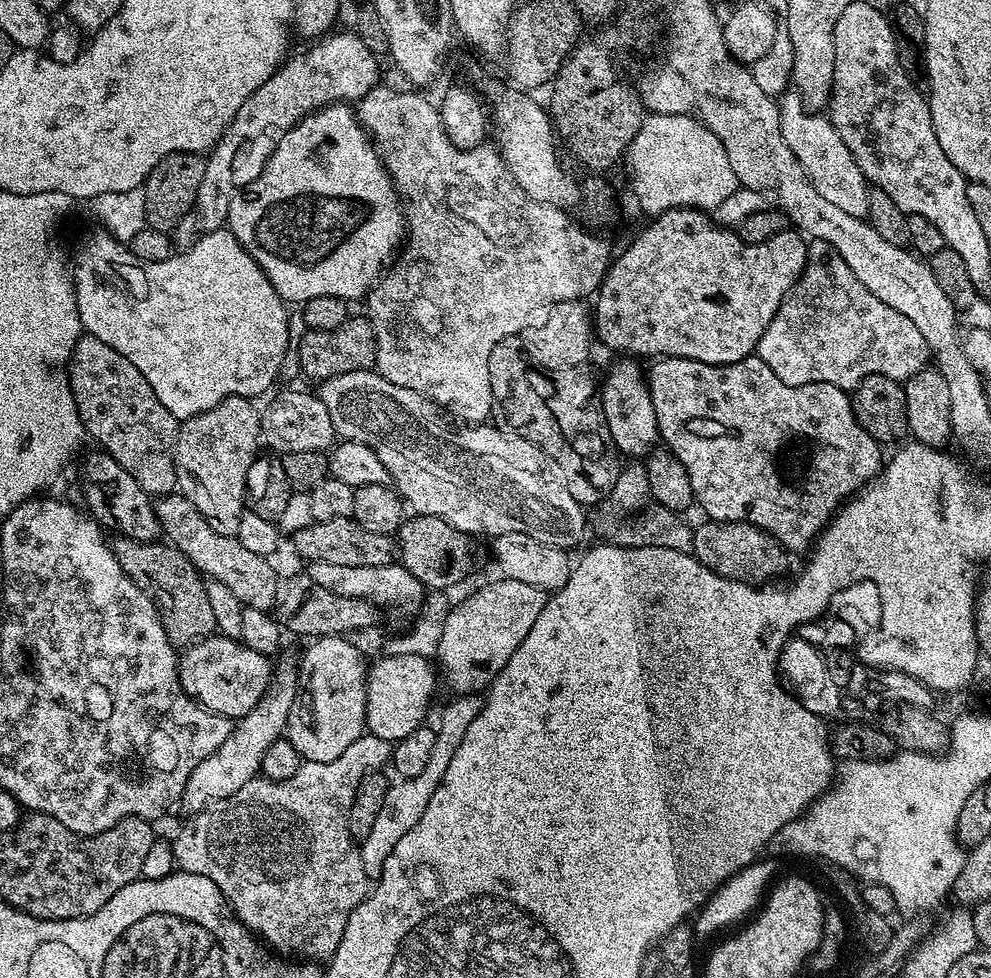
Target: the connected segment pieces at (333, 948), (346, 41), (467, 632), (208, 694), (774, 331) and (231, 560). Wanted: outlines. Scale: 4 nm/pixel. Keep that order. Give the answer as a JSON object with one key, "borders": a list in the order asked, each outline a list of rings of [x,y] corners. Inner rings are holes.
{"borders":[[[[365,734],[358,738],[358,742],[353,742],[350,747],[343,752],[342,758],[334,758],[334,762],[314,762],[309,760],[301,763],[300,769],[293,776],[285,780],[270,780],[267,778],[257,778],[246,782],[242,790],[230,794],[230,798],[216,800],[208,808],[195,813],[192,820],[176,836],[176,841],[172,844],[172,852],[176,855],[179,871],[190,874],[202,874],[222,890],[222,894],[232,907],[234,915],[252,931],[253,936],[259,938],[267,947],[280,954],[291,954],[304,962],[327,962],[338,950],[338,942],[342,942],[342,934],[346,930],[346,922],[360,903],[368,897],[370,891],[370,878],[362,866],[359,847],[354,843],[350,830],[348,829],[347,812],[354,802],[354,794],[366,778],[366,774],[381,771],[391,761],[393,741],[383,740],[371,734]]],[[[336,30],[313,44],[316,44],[313,48],[297,56],[289,55],[278,71],[242,102],[242,110],[234,114],[234,122],[230,122],[224,137],[207,153],[205,174],[194,207],[199,227],[204,232],[213,232],[227,225],[232,197],[248,185],[248,140],[260,140],[270,135],[272,128],[276,134],[283,134],[327,104],[363,101],[381,83],[382,65],[376,61],[377,53],[355,31]]],[[[504,577],[480,587],[458,606],[453,605],[443,622],[437,661],[446,672],[446,682],[455,695],[485,691],[494,677],[505,668],[515,650],[525,640],[545,609],[548,594],[543,588]]],[[[206,636],[187,645],[181,652],[184,653],[178,656],[178,675],[184,693],[209,712],[217,712],[233,722],[258,706],[272,681],[273,661],[229,636]]],[[[812,240],[808,244],[804,272],[788,291],[788,297],[774,314],[770,326],[766,326],[758,355],[770,370],[774,370],[774,374],[778,374],[778,378],[782,378],[782,382],[790,386],[830,382],[830,386],[845,390],[854,390],[862,378],[870,374],[882,374],[903,382],[930,364],[930,349],[918,326],[914,326],[906,314],[898,314],[898,310],[886,306],[886,302],[878,302],[878,298],[874,298],[858,278],[854,278],[854,270],[842,262],[842,254],[821,240]]],[[[169,494],[159,497],[155,501],[155,506],[156,517],[167,543],[178,549],[196,567],[197,572],[203,574],[208,580],[222,582],[222,586],[230,589],[234,593],[234,598],[238,598],[238,602],[246,608],[257,608],[267,612],[277,607],[278,580],[276,584],[276,572],[272,569],[273,561],[269,557],[259,556],[251,550],[246,550],[246,546],[242,546],[242,542],[238,542],[234,536],[223,536],[210,530],[210,522],[206,522],[206,518],[202,518],[202,514],[198,514],[196,507],[184,496]]]]}

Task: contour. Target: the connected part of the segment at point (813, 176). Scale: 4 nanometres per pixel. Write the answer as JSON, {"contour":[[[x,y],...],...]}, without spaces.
{"contour":[[[794,90],[786,92],[779,105],[780,129],[786,138],[786,146],[794,150],[794,158],[798,158],[802,170],[806,170],[814,190],[818,190],[818,194],[822,194],[822,198],[827,198],[833,206],[838,206],[838,210],[846,210],[846,214],[851,216],[867,217],[870,185],[831,121],[825,115],[805,108]]]}

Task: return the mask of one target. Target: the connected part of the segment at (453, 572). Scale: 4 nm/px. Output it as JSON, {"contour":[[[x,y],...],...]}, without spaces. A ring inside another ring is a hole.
{"contour":[[[413,515],[405,519],[398,533],[398,562],[428,590],[448,590],[452,580],[460,580],[472,568],[476,556],[472,553],[473,537],[456,531],[442,518]]]}

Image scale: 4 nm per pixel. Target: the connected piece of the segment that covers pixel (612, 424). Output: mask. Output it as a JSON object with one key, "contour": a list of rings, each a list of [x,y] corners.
{"contour":[[[624,358],[621,364],[616,364],[608,372],[608,377],[602,380],[602,391],[598,399],[604,409],[606,426],[610,430],[610,438],[616,444],[617,452],[628,458],[640,458],[653,451],[657,443],[656,415],[652,399],[648,393],[645,373],[640,372],[639,363]]]}

